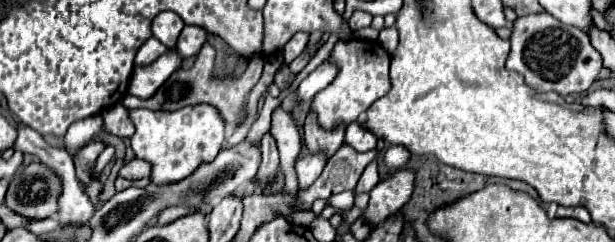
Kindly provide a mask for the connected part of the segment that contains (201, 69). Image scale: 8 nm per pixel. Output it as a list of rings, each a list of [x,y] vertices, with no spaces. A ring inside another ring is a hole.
[[[209,42],[203,44],[203,48],[199,50],[197,54],[197,60],[195,60],[195,66],[191,70],[175,70],[169,80],[147,100],[143,98],[135,98],[131,94],[127,94],[123,98],[123,104],[125,108],[149,108],[149,110],[177,110],[177,108],[183,108],[187,104],[199,104],[199,102],[207,102],[207,104],[213,104],[219,108],[221,116],[225,122],[239,122],[241,116],[243,116],[243,102],[245,102],[245,96],[249,94],[249,90],[259,82],[261,74],[263,74],[263,60],[259,56],[251,58],[247,70],[239,76],[239,78],[233,78],[233,76],[225,76],[225,78],[217,78],[213,80],[213,60],[215,60],[215,50]]]

